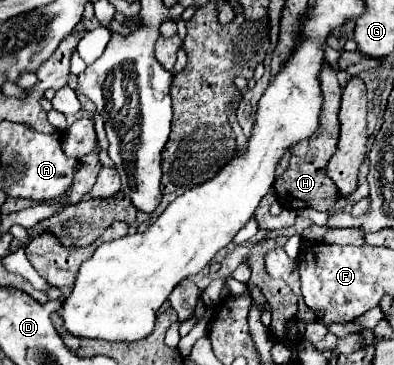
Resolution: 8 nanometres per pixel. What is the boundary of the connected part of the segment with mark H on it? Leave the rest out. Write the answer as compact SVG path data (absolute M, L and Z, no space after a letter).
M323 61L323 71L319 73L319 83L323 89L323 113L321 113L321 121L319 121L319 131L315 131L315 135L311 135L311 139L307 139L303 143L295 143L295 147L291 147L291 159L289 159L291 167L287 167L283 177L275 181L277 199L287 209L313 207L317 211L331 211L335 207L337 187L327 177L325 167L327 167L329 157L337 149L337 139L339 139L337 113L339 113L339 103L341 103L341 87L335 79L333 67L327 61Z

